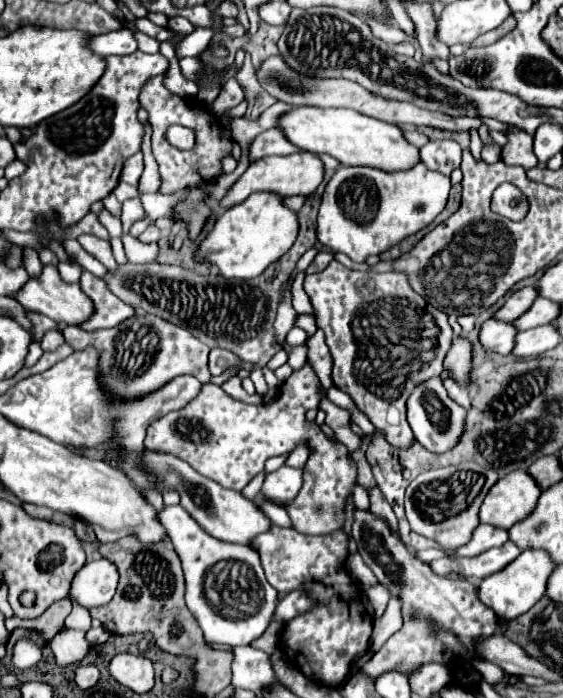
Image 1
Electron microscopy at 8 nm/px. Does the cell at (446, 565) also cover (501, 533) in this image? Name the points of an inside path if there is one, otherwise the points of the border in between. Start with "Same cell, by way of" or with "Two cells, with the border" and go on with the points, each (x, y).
Two cells, with the border (458, 557), (480, 556), (483, 552), (486, 552), (487, 550), (493, 548), (501, 547), (503, 546), (503, 544), (506, 544), (508, 541), (510, 541)

